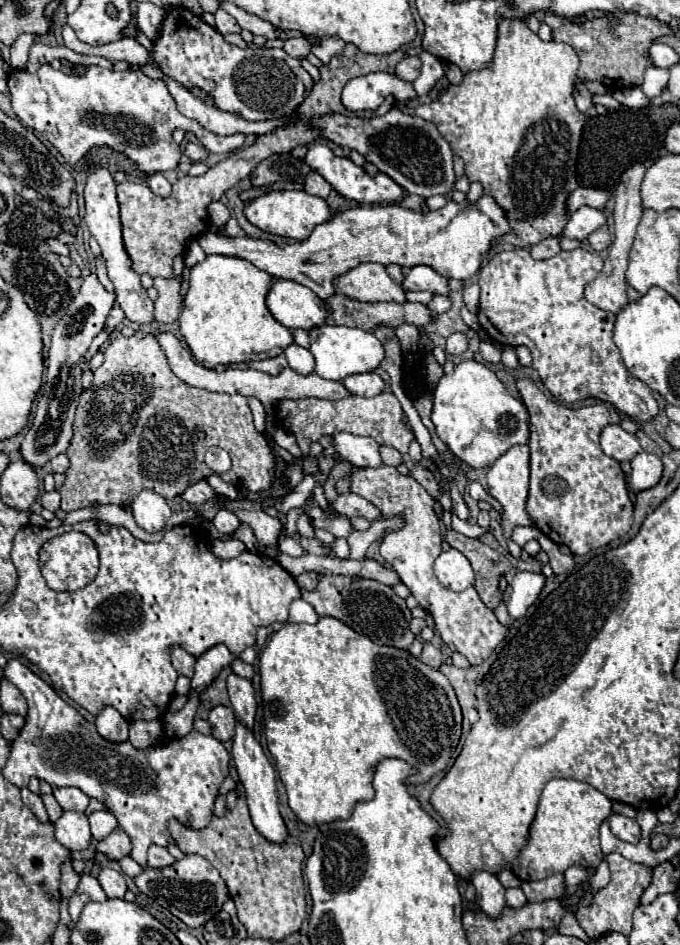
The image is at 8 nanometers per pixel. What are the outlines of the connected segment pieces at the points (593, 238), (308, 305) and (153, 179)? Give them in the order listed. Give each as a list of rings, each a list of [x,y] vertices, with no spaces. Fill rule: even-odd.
[[[602,226],[602,228],[598,228],[596,232],[592,232],[592,234],[588,236],[588,242],[590,242],[590,246],[592,246],[594,250],[606,250],[606,248],[610,246],[610,242],[612,242],[612,236],[610,236],[608,226]]]
[[[274,280],[266,296],[266,306],[290,330],[312,330],[328,320],[324,302],[310,288],[292,280]]]
[[[158,172],[158,174],[152,174],[150,178],[148,178],[148,186],[150,186],[150,190],[154,192],[154,194],[158,194],[160,198],[168,198],[170,196],[170,190],[172,190],[172,186],[170,186],[170,182]]]

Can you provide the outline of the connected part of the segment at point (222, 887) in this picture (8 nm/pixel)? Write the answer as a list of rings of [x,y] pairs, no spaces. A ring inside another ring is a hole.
[[[184,856],[166,868],[146,868],[140,876],[134,878],[140,892],[148,898],[156,900],[162,908],[170,910],[176,918],[180,918],[188,928],[196,928],[206,924],[214,914],[222,910],[222,904],[228,900],[228,888],[218,874],[218,870],[202,856]]]

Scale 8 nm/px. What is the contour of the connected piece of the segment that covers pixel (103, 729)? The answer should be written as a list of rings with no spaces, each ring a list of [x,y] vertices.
[[[104,708],[96,716],[96,730],[108,742],[126,742],[128,740],[128,722],[114,708]]]

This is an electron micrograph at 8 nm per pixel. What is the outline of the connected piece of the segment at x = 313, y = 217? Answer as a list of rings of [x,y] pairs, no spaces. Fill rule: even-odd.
[[[284,190],[284,192],[270,192],[270,194],[250,200],[244,208],[244,216],[256,228],[268,234],[278,234],[278,236],[286,236],[294,240],[306,240],[312,234],[314,226],[330,220],[330,208],[326,200],[318,196],[310,196],[302,190]]]

